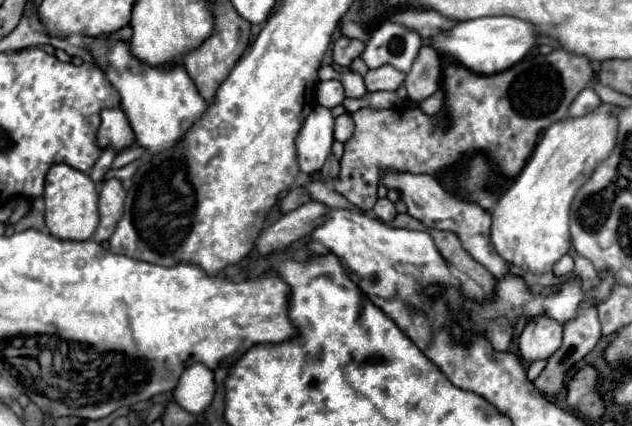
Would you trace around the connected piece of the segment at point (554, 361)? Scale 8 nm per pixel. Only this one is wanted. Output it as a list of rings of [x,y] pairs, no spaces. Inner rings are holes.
[[[587,301],[581,305],[577,319],[569,321],[563,329],[563,345],[547,359],[545,369],[541,371],[541,375],[533,381],[535,389],[543,395],[557,395],[563,387],[565,387],[565,379],[569,375],[569,371],[597,345],[601,337],[601,327],[599,327],[599,319],[597,319],[597,309],[593,307],[593,301]]]

